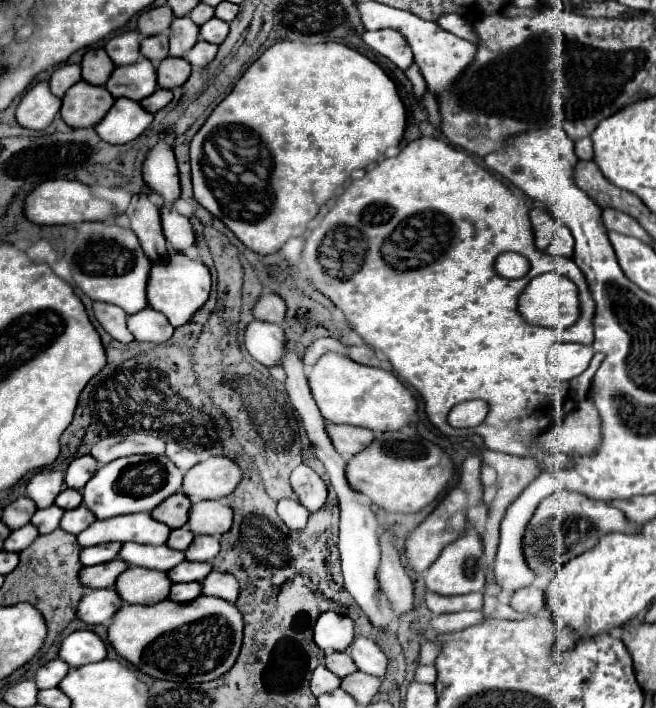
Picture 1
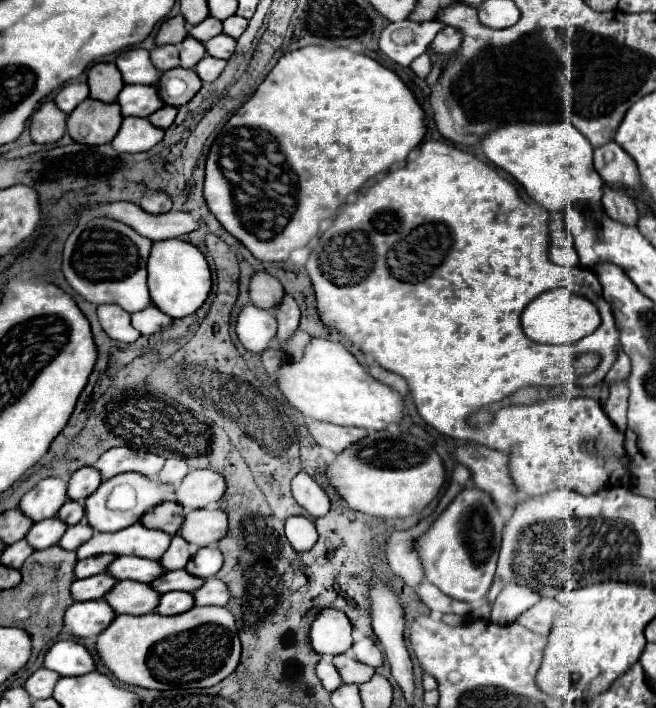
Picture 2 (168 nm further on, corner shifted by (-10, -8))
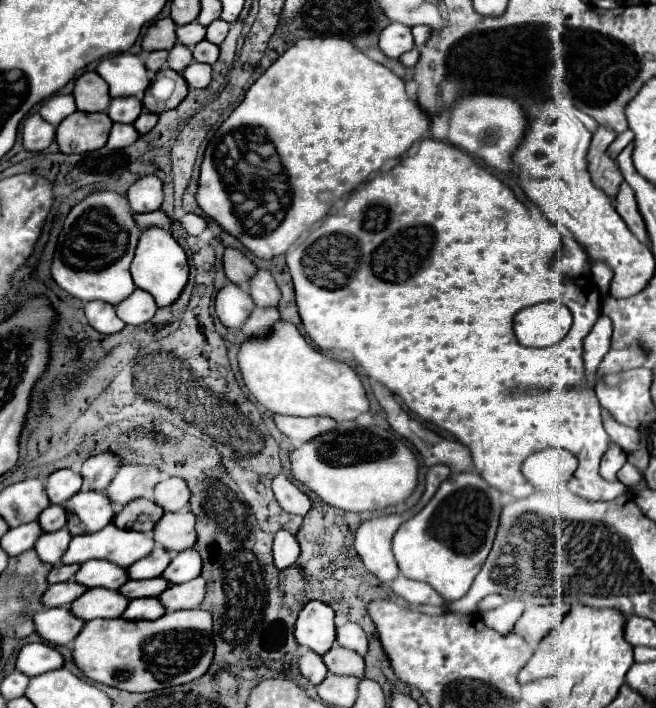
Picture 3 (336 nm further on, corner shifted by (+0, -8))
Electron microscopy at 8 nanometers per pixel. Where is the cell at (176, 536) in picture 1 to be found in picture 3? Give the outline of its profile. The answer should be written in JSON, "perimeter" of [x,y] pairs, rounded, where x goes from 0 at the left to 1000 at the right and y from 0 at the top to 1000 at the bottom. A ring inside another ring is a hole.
{"perimeter":[[[241,771],[223,788],[210,791],[207,797],[201,797],[195,802],[195,814],[198,814],[198,819],[220,819],[220,816],[247,814],[247,808],[259,797],[259,791],[262,791],[259,780],[253,780],[250,774]]]}

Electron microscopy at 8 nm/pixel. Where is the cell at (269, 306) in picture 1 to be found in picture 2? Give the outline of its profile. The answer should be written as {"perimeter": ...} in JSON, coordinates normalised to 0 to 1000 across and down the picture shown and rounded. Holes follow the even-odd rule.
{"perimeter":[[[390,381],[381,393],[381,421],[393,435],[409,435],[415,438],[418,429],[424,429],[433,418],[433,407],[405,381]]]}

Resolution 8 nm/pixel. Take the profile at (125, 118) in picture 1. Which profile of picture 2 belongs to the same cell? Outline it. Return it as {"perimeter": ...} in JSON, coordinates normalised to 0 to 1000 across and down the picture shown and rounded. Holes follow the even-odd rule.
{"perimeter":[[[189,167],[183,186],[171,198],[171,209],[180,215],[223,215],[247,198],[250,186],[235,181],[223,167]]]}

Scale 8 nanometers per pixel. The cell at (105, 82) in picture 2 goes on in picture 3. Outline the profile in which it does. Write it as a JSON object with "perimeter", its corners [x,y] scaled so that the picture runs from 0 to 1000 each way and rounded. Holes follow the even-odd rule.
{"perimeter":[[[128,102],[113,121],[116,153],[125,158],[159,158],[168,147],[165,119],[149,102]]]}

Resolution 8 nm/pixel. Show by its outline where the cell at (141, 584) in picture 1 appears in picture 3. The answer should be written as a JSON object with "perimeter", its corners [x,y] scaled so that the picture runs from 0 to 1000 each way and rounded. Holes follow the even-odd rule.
{"perimeter":[[[140,831],[128,836],[119,847],[107,853],[107,862],[125,873],[125,876],[143,876],[143,873],[183,873],[189,862],[195,859],[198,847],[186,842],[180,833],[165,831]]]}

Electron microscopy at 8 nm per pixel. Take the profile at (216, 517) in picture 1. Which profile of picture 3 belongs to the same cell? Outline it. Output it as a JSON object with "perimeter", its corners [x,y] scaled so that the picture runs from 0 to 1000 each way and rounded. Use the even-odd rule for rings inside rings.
{"perimeter":[[[253,723],[232,751],[241,771],[274,780],[299,768],[299,729],[293,723]]]}

